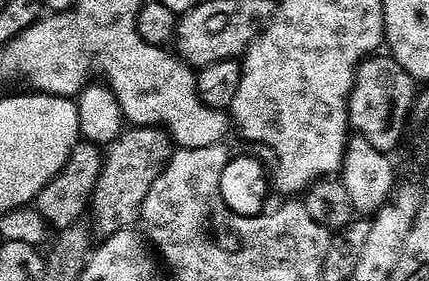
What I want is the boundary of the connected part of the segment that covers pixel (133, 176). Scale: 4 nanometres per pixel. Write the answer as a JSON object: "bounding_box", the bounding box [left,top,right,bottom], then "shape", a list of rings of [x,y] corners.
{"bounding_box":[89,125,173,238],"shape":[[[131,125],[124,128],[105,149],[101,175],[95,184],[89,206],[89,221],[100,238],[130,229],[139,221],[141,203],[153,187],[153,179],[161,175],[173,152],[173,142],[167,130],[154,125]]]}

